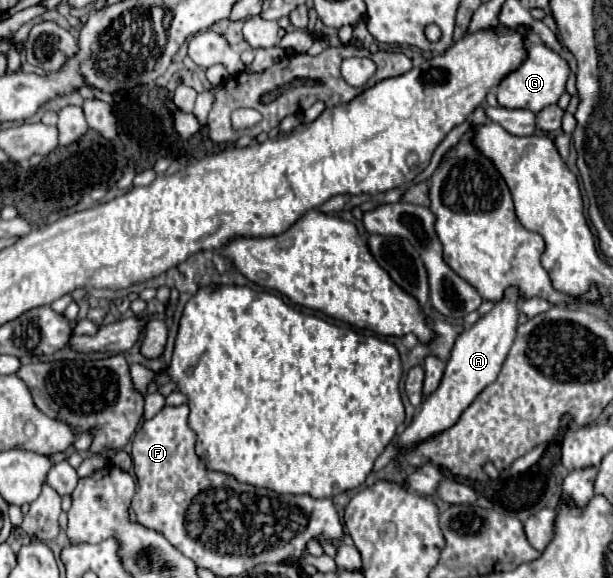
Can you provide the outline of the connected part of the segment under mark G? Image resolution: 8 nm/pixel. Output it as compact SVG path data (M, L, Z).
M526 40L526 50L528 50L528 58L518 70L510 72L498 84L496 98L498 98L498 104L504 108L528 108L532 112L540 112L542 108L558 102L558 98L566 90L566 80L570 70L568 70L568 62L562 56L542 46L538 40Z

